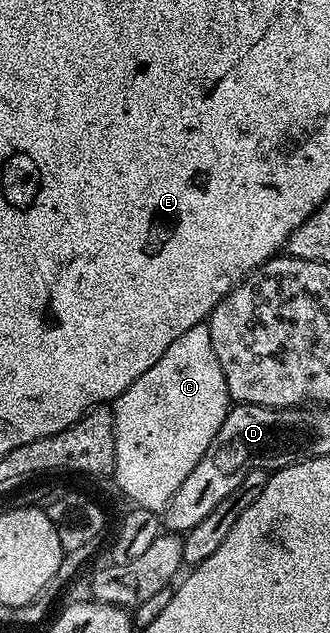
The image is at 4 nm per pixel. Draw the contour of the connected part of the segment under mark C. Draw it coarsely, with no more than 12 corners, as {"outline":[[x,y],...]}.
{"outline":[[207,324],[114,402],[114,482],[159,514],[229,408]]}

